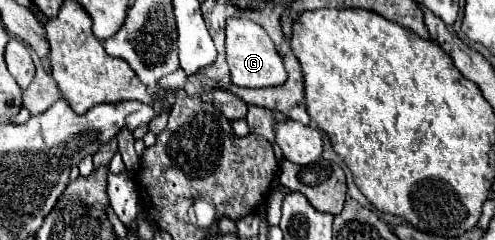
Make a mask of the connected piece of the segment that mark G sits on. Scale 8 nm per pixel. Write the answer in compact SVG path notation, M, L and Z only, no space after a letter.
M229 18L227 20L227 64L231 70L231 82L243 88L267 88L279 86L287 80L283 58L277 54L273 40L247 18Z

